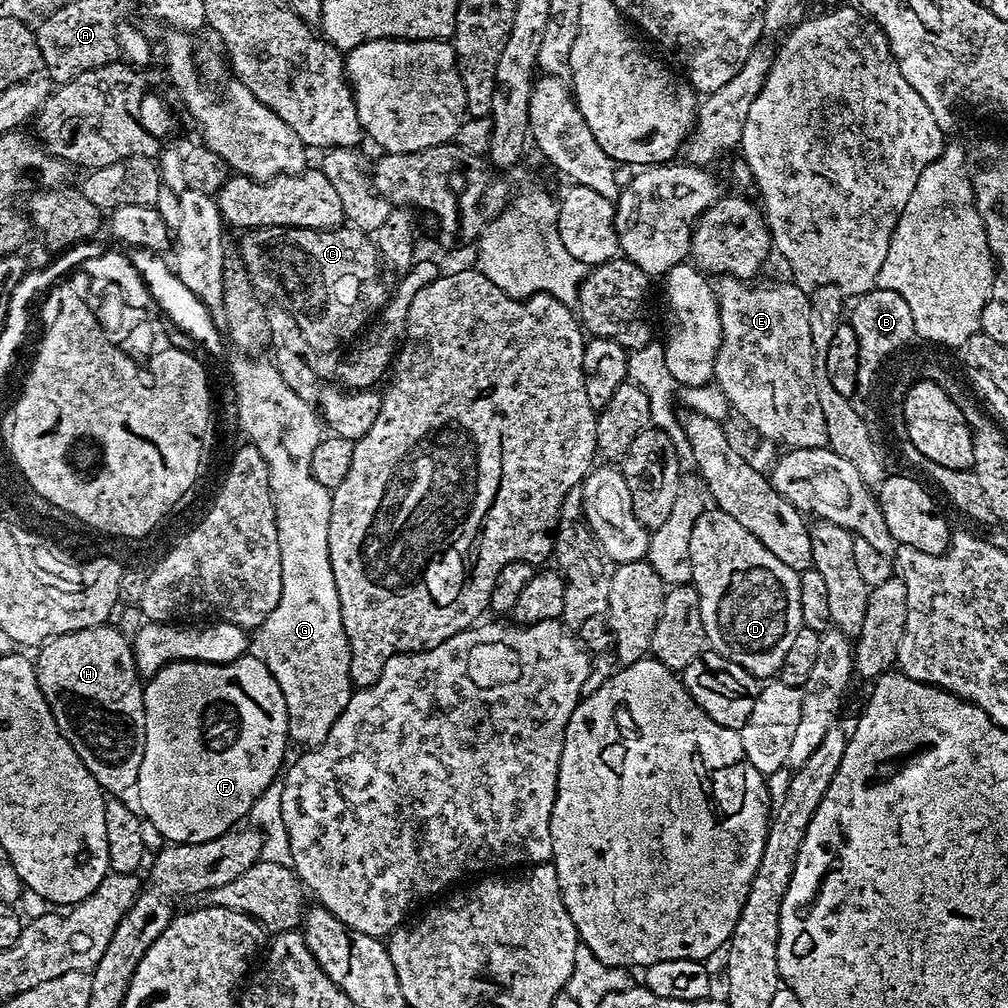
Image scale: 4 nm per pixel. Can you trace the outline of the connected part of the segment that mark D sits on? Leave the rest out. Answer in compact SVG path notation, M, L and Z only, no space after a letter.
M715 506L709 507L694 522L694 528L690 533L689 560L690 570L692 571L690 582L695 586L700 595L700 613L702 614L704 639L710 645L711 651L726 657L730 662L734 662L737 669L744 671L745 668L752 676L768 676L764 678L775 677L780 671L782 662L786 660L786 653L789 652L790 646L794 642L794 637L798 634L798 630L804 627L802 598L800 597L801 573L790 570L790 566L786 566L786 562L780 561L779 558L774 558L774 554L770 554L770 550L766 550L766 546L762 546L762 542L758 542L758 538L754 538L754 534L750 534L750 530L746 530L746 526L734 522L734 518L730 518L730 514L726 514L722 509Z

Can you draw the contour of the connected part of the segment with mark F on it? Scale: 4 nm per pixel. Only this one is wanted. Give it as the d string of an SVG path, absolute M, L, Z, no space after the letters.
M252 655L229 664L170 663L144 684L144 753L134 796L140 799L143 819L152 822L165 841L193 844L233 831L285 763L284 751L290 748L286 698L263 659Z

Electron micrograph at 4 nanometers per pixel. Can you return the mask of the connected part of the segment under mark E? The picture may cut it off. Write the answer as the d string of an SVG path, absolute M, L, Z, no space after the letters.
M721 276L715 281L714 291L716 302L720 311L720 321L722 322L722 338L716 351L716 361L712 367L714 373L715 387L722 390L728 399L728 407L733 413L736 412L757 432L760 436L765 436L768 440L773 440L776 444L785 444L785 449L794 448L822 448L828 443L826 434L826 418L822 418L822 408L818 406L818 394L814 390L814 378L816 377L815 362L813 360L813 348L810 332L810 308L809 293L802 291L799 286L791 282L785 284L756 284L738 280L734 276Z

